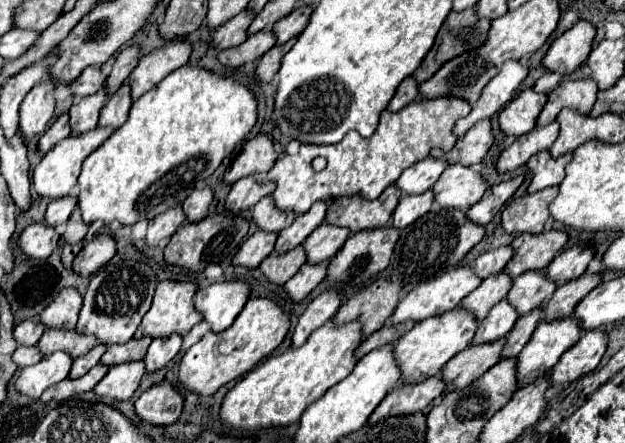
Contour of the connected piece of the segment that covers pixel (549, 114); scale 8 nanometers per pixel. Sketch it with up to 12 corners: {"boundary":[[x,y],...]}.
{"boundary":[[590,77],[562,81],[550,91],[538,125],[554,121],[564,107],[590,113],[598,85]]}

